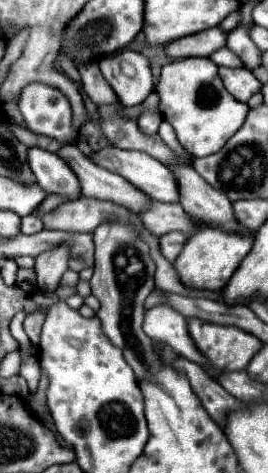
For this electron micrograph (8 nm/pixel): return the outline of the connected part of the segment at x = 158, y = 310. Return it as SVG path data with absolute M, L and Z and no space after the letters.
M157 305L157 307L149 309L145 313L143 331L155 341L163 341L163 343L171 345L181 357L191 359L193 363L199 363L199 365L205 363L203 355L199 355L197 347L193 345L193 341L189 337L187 319L183 315L177 315L177 311L173 311L171 307Z

